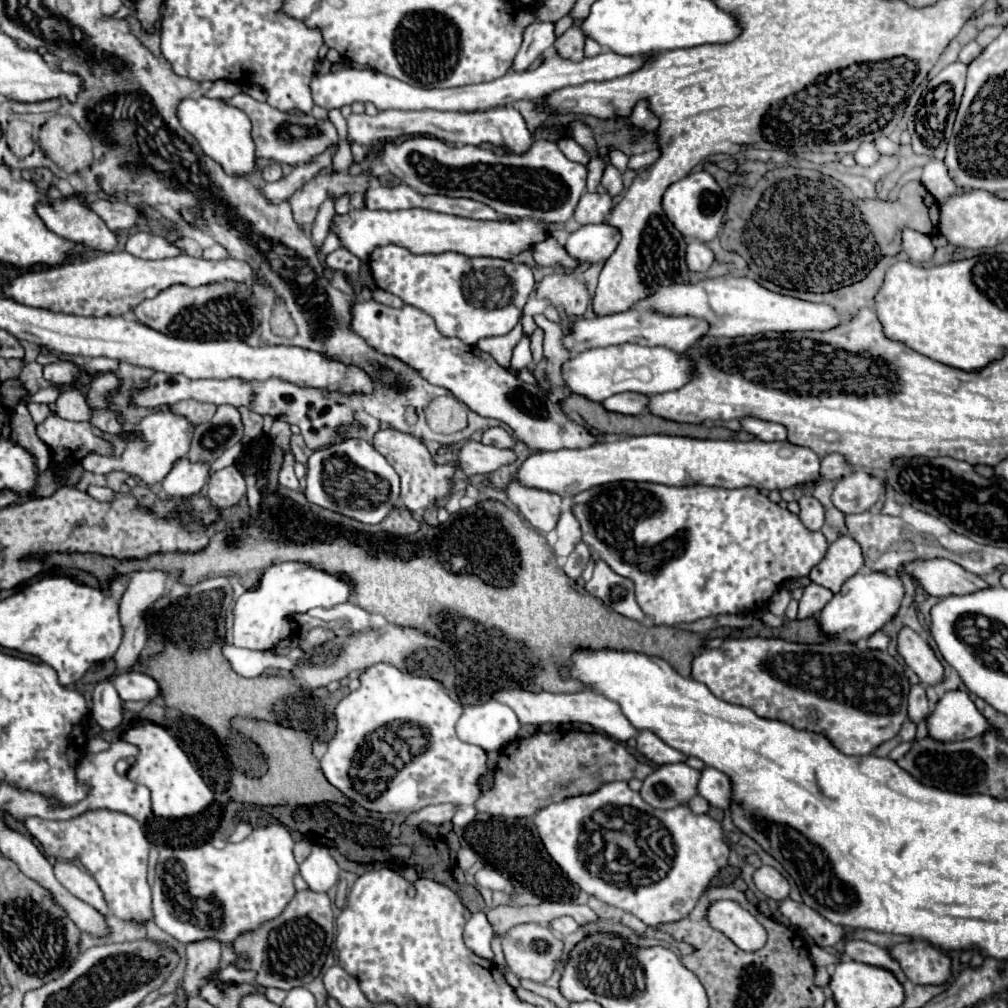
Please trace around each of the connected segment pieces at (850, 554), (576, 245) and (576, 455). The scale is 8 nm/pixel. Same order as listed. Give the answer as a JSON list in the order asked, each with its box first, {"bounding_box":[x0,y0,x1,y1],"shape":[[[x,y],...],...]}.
[{"bounding_box":[808,536,864,592],"shape":[[[840,536],[828,546],[824,558],[810,570],[808,578],[832,592],[840,592],[842,584],[862,566],[864,558],[858,542],[850,536]]]},{"bounding_box":[566,222,620,264],"shape":[[[606,222],[586,224],[568,236],[566,250],[578,262],[596,264],[600,260],[610,258],[618,242],[620,242],[620,232],[614,226]]]},{"bounding_box":[514,436,820,498],"shape":[[[626,436],[626,438],[612,438],[604,442],[596,442],[588,448],[576,450],[556,450],[556,452],[534,452],[524,462],[520,462],[518,470],[514,472],[514,480],[518,480],[526,488],[538,488],[546,492],[554,492],[560,498],[572,498],[578,492],[584,492],[592,486],[608,484],[608,482],[654,482],[654,484],[668,484],[668,486],[720,486],[720,488],[740,488],[740,486],[756,486],[758,490],[784,490],[790,486],[798,486],[808,480],[816,480],[820,470],[820,458],[810,448],[794,446],[790,442],[762,442],[762,440],[698,440],[698,438],[684,438],[684,436]]]}]

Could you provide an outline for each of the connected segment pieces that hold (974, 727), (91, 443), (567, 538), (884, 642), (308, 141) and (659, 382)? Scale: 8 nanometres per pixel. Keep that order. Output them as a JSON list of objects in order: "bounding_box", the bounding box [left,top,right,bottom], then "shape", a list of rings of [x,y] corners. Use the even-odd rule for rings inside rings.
[{"bounding_box":[926,690,992,742],"shape":[[[962,690],[946,692],[938,700],[936,708],[930,712],[926,724],[928,724],[928,738],[932,738],[936,742],[958,742],[958,740],[974,738],[974,736],[978,736],[978,732],[986,732],[986,728],[992,728],[988,724],[988,720],[976,710],[968,692],[962,692]]]},{"bounding_box":[36,414,113,470],"shape":[[[50,414],[36,426],[38,436],[54,450],[58,470],[66,470],[72,462],[81,462],[88,452],[113,455],[113,446],[98,438],[88,422],[70,422],[56,414]]]},{"bounding_box":[554,510,582,558],"shape":[[[570,510],[562,512],[562,516],[558,520],[558,526],[556,526],[556,532],[558,532],[558,540],[554,544],[554,554],[558,558],[566,558],[576,548],[576,544],[582,540],[580,538],[582,532],[580,532],[574,516],[570,516]]]},{"bounding_box":[868,632,888,652],"shape":[[[876,632],[876,634],[872,634],[872,636],[868,638],[868,648],[884,652],[884,650],[888,648],[888,636],[886,636],[884,632]]]},{"bounding_box":[226,92,338,164],"shape":[[[240,92],[234,98],[226,100],[228,104],[234,104],[236,108],[244,110],[252,120],[252,140],[256,146],[258,158],[268,158],[278,164],[304,164],[310,160],[310,156],[318,156],[326,144],[334,144],[338,140],[338,132],[332,122],[328,120],[316,120],[314,116],[302,114],[302,112],[280,112],[272,108],[266,102],[258,102],[252,96]]]},{"bounding_box":[562,344,694,402],"shape":[[[620,344],[606,348],[590,348],[562,364],[564,384],[574,392],[588,400],[602,402],[606,396],[614,396],[618,392],[640,392],[640,394],[658,394],[682,388],[690,374],[694,372],[694,364],[686,360],[678,352],[670,352],[670,348],[662,346],[638,346],[638,344]]]}]

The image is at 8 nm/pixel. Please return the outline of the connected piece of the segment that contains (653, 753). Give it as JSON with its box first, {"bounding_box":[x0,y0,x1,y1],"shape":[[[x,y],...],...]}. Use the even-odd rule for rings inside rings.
{"bounding_box":[636,730,686,764],"shape":[[[642,730],[636,736],[636,750],[650,760],[652,764],[670,764],[670,762],[684,762],[686,756],[670,746],[666,746],[654,732]]]}

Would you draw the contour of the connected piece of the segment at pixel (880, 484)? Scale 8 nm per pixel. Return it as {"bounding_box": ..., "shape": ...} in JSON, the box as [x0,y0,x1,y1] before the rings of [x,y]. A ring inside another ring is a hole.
{"bounding_box":[830,472,886,514],"shape":[[[856,472],[840,478],[830,498],[840,512],[858,514],[870,510],[884,492],[886,492],[884,478],[870,476],[868,472]]]}

